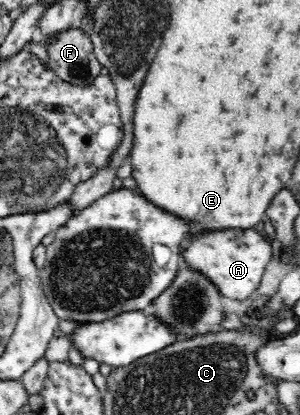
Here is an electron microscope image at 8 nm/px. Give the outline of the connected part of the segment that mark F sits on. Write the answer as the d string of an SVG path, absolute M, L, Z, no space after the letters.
M72 28L59 33L47 46L49 68L72 86L90 85L100 75L102 64L97 60L91 37Z

